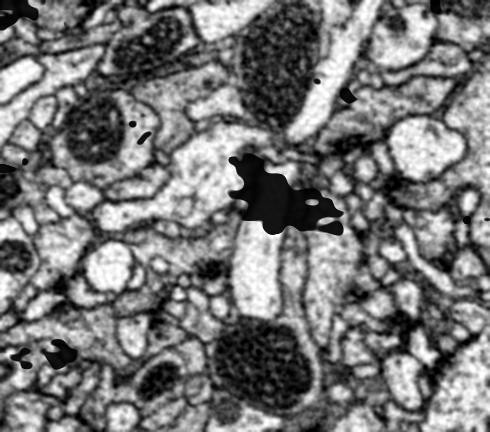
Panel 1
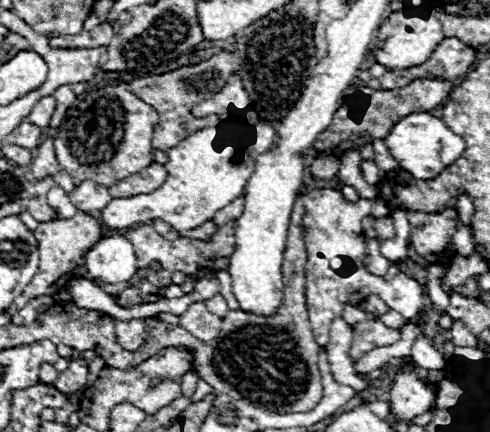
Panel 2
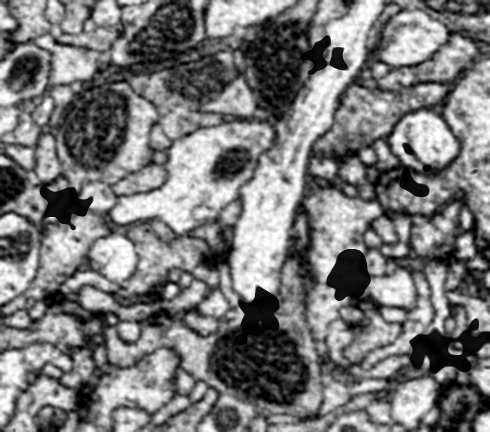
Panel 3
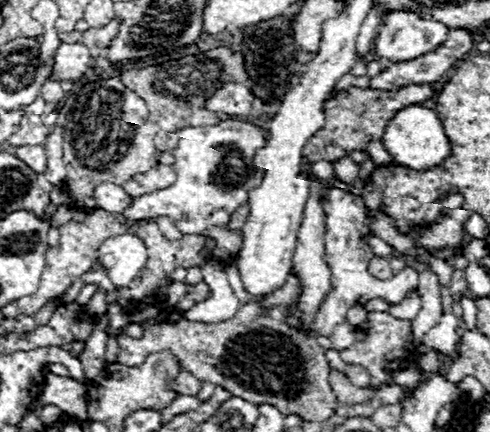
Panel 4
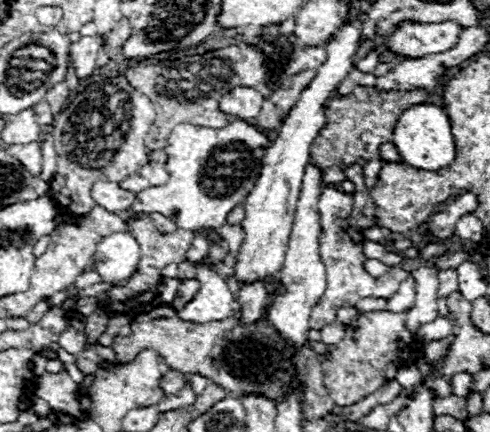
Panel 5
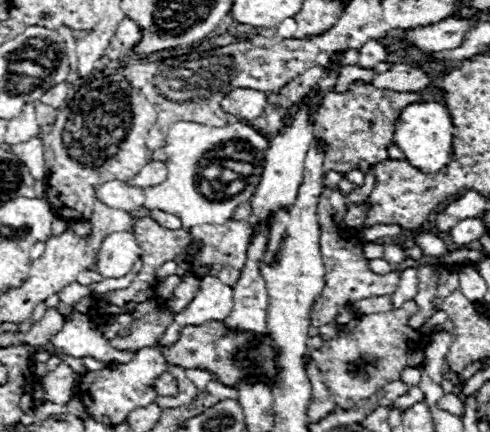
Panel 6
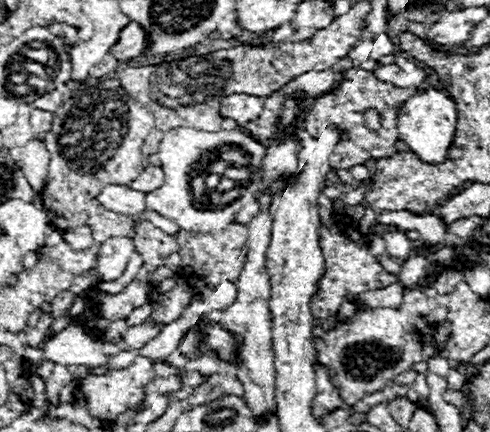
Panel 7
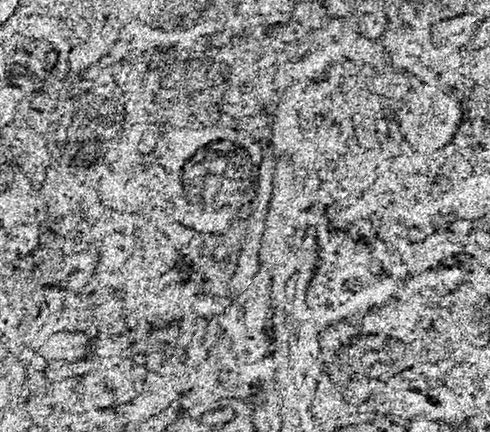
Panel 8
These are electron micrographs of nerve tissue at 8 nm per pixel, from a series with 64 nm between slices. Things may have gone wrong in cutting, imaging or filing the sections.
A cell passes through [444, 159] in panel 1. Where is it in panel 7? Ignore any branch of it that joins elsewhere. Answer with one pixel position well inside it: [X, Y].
[427, 122]

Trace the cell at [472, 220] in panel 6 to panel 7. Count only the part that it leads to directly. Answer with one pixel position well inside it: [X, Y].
[466, 227]

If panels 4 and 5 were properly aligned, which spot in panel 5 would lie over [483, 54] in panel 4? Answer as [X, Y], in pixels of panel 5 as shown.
[489, 55]

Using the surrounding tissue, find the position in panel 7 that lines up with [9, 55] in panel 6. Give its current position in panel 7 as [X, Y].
[5, 61]

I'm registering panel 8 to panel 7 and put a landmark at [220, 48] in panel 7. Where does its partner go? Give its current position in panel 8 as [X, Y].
[219, 48]

